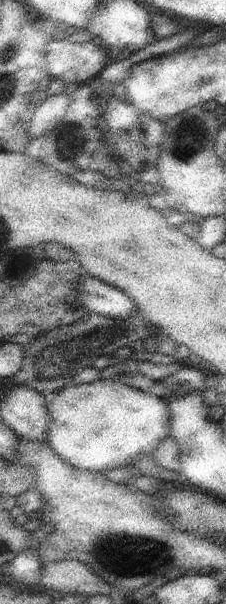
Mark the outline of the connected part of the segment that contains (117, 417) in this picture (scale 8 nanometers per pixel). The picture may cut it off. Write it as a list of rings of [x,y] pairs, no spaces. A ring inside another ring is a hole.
[[[99,379],[95,383],[71,383],[47,398],[47,411],[51,425],[47,429],[47,441],[53,451],[73,467],[104,473],[109,469],[123,468],[139,455],[154,454],[159,443],[171,433],[171,413],[165,399],[143,393],[119,379]]]

